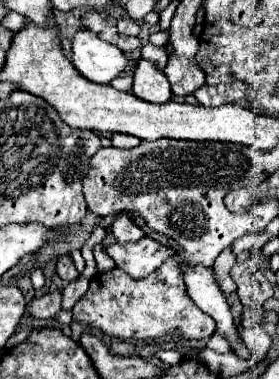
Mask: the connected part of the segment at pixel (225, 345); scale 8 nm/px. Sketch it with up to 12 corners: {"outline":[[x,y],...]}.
{"outline":[[214,333],[206,347],[222,354],[230,352],[229,342]]}

